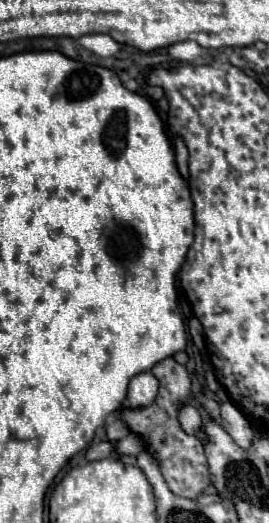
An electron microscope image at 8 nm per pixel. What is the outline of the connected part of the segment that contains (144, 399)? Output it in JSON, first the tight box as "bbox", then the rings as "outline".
{"bbox":[124,371,158,409],"outline":[[[148,371],[136,375],[136,379],[130,381],[128,385],[128,395],[124,401],[124,409],[142,409],[154,403],[158,395],[158,379]]]}

